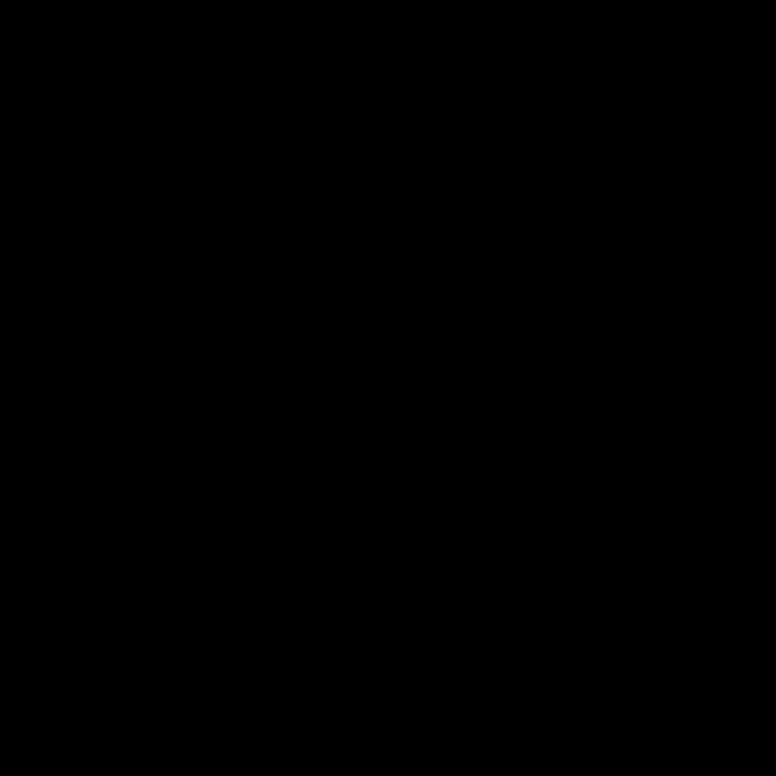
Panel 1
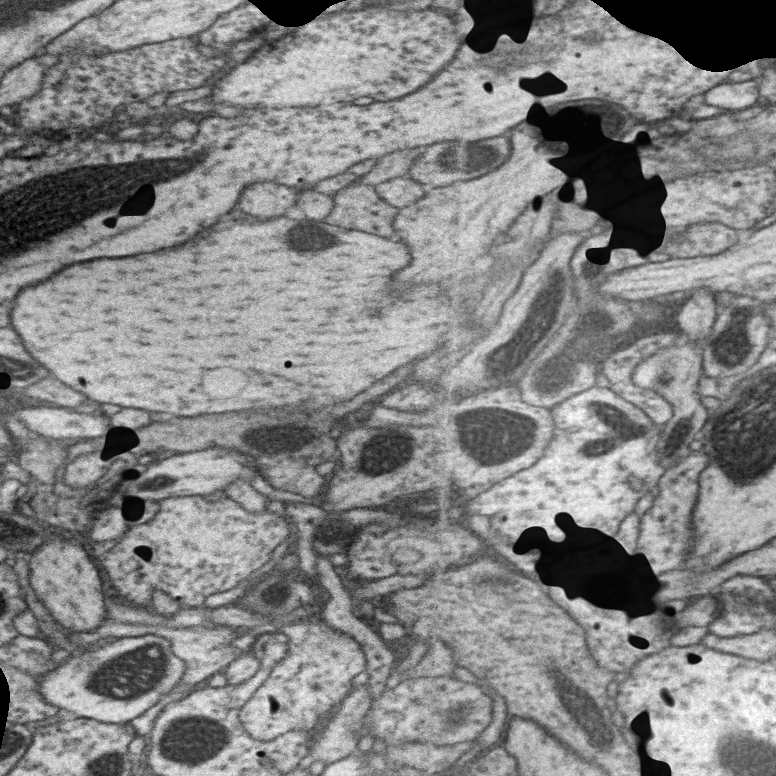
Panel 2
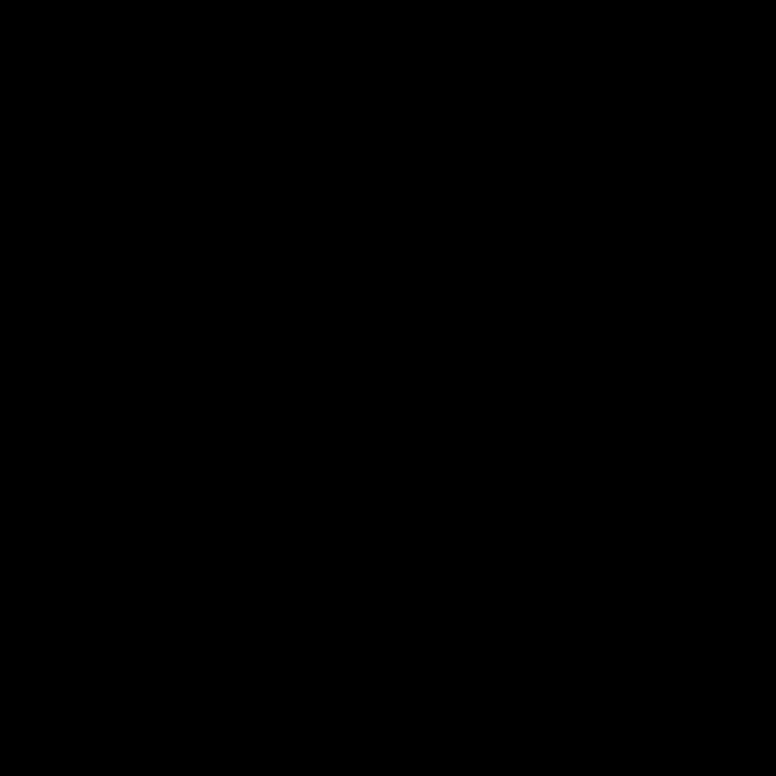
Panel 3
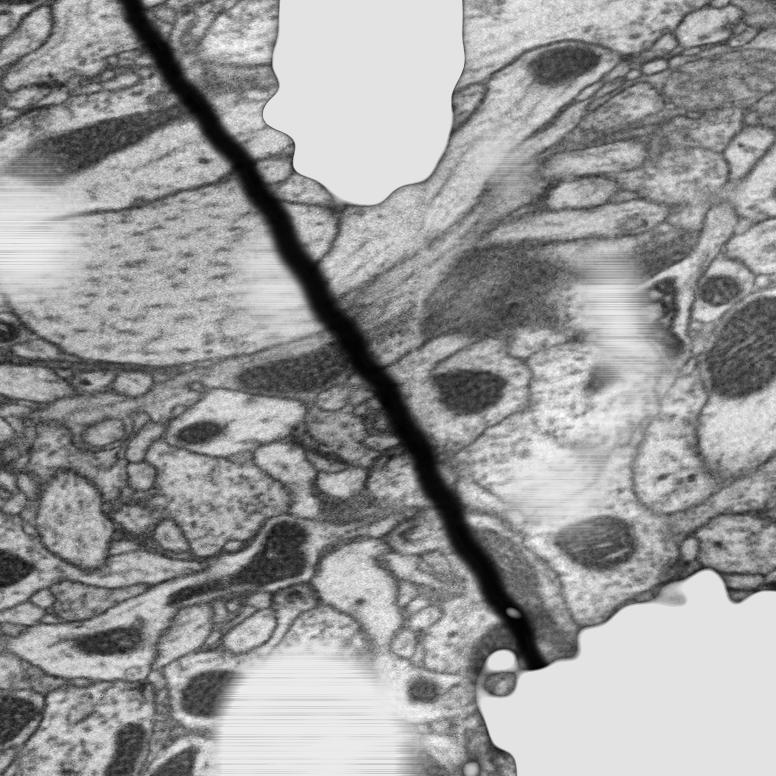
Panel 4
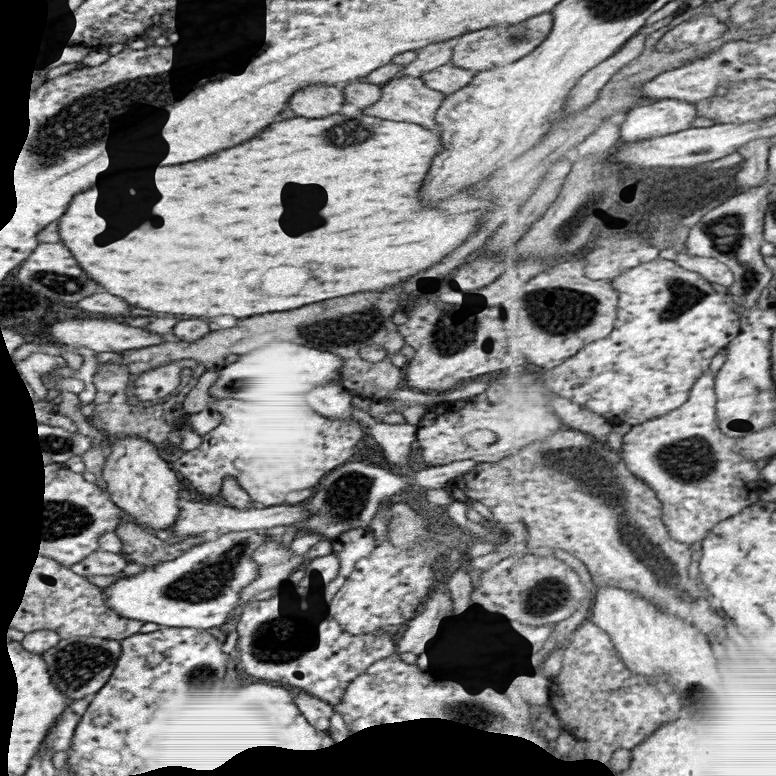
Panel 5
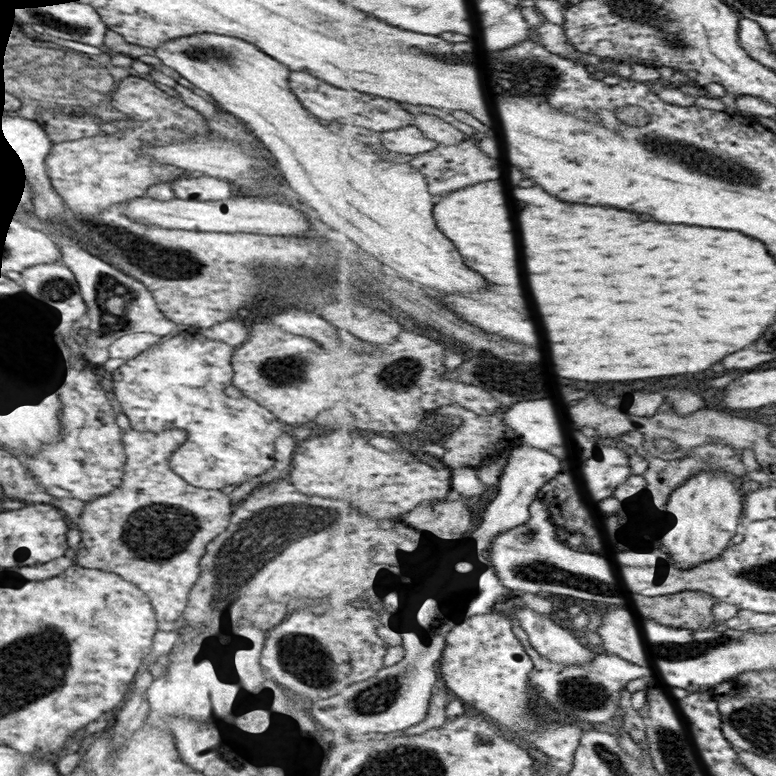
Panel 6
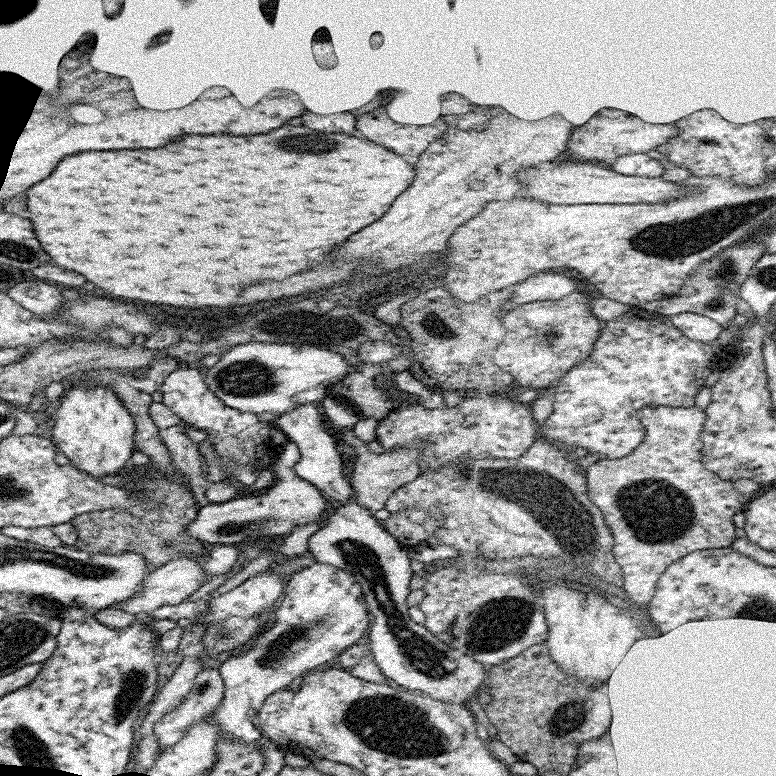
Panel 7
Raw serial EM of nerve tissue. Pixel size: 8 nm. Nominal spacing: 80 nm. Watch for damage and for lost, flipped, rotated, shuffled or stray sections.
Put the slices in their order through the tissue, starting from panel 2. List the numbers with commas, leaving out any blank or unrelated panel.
2, 5, 4, 6, 7

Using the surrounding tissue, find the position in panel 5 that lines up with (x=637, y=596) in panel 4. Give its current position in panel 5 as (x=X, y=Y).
(x=727, y=515)

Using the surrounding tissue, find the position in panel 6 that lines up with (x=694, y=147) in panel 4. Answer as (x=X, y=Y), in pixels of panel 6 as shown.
(x=83, y=143)

